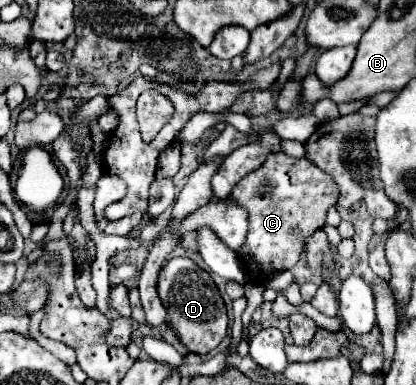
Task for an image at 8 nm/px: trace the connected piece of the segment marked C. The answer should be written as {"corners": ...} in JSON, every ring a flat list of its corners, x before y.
{"corners":[[283,151,273,153,267,161,241,179,229,199,239,203,249,211,249,235,241,251,241,263,247,279,255,283,265,283,275,271,291,269,303,249,305,237,309,233,323,229,325,215,339,199,339,189,335,181,317,169,307,157,291,157]]}

